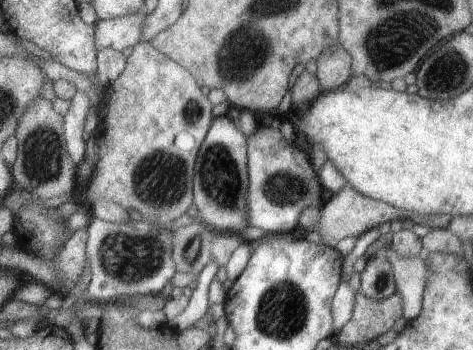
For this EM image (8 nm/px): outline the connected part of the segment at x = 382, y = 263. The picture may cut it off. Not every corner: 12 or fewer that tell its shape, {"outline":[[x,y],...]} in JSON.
{"outline":[[387,252],[373,254],[361,272],[360,292],[373,299],[397,291]]}

